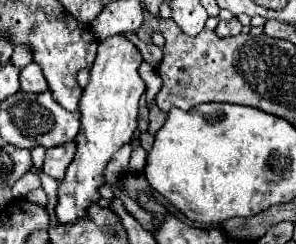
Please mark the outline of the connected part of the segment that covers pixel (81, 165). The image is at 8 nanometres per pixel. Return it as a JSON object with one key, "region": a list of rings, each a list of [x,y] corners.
{"region":[[[124,34],[100,40],[96,60],[90,66],[90,82],[80,96],[80,132],[76,136],[76,156],[68,166],[66,178],[58,188],[60,204],[56,216],[60,222],[76,222],[86,216],[86,208],[100,200],[98,186],[104,184],[104,168],[124,142],[132,140],[132,132],[138,124],[138,100],[146,90],[144,80],[138,74],[138,66],[144,62],[138,46],[134,46]]]}

